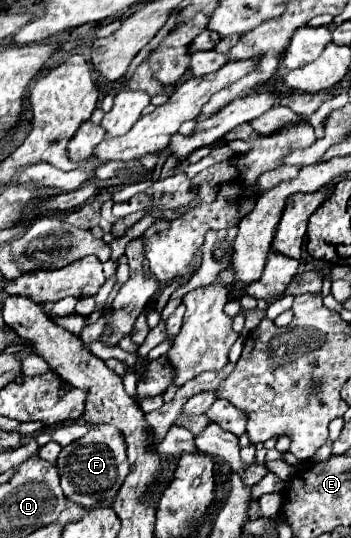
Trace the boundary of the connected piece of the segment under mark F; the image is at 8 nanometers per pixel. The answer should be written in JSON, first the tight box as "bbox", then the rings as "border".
{"bbox":[56,426,128,506],"border":[[[92,426],[88,434],[74,444],[62,448],[56,468],[60,470],[60,482],[66,498],[80,506],[96,506],[102,500],[112,500],[116,490],[128,476],[128,458],[124,436],[114,426]]]}

